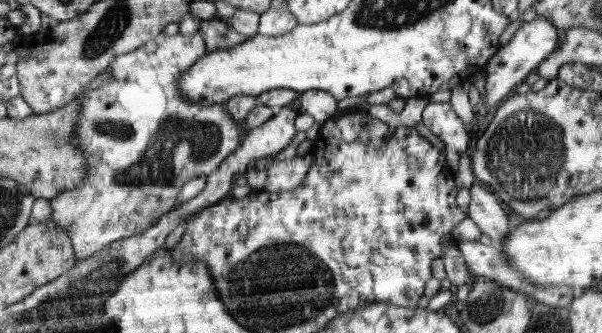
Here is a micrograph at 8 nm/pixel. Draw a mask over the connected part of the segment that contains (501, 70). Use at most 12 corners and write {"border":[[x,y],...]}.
{"border":[[550,18],[523,21],[490,57],[482,113],[558,47]]}

